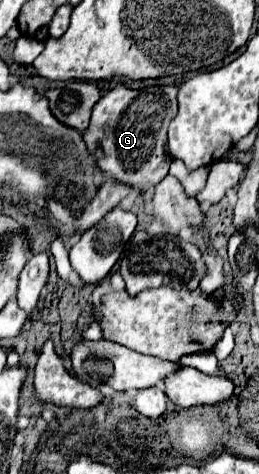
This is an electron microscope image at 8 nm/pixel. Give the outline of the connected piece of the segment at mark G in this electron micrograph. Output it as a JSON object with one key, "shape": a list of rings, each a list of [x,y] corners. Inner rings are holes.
{"shape":[[[117,85],[113,91],[105,93],[93,107],[89,127],[83,135],[87,151],[93,155],[97,147],[103,147],[103,157],[97,167],[111,175],[111,179],[129,185],[143,193],[147,199],[155,185],[169,173],[171,159],[167,157],[167,127],[177,115],[177,89],[179,87],[147,87],[147,89],[127,89]],[[97,117],[101,125],[97,125]]]}

